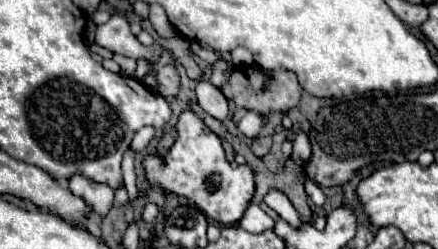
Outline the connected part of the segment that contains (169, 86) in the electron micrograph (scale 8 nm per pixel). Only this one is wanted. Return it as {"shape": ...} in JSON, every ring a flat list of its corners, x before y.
{"shape":[[164,66,160,68,158,72,158,90,164,98,172,98,176,92,178,92,178,86,180,86,180,78,178,78,178,72,174,66]]}

